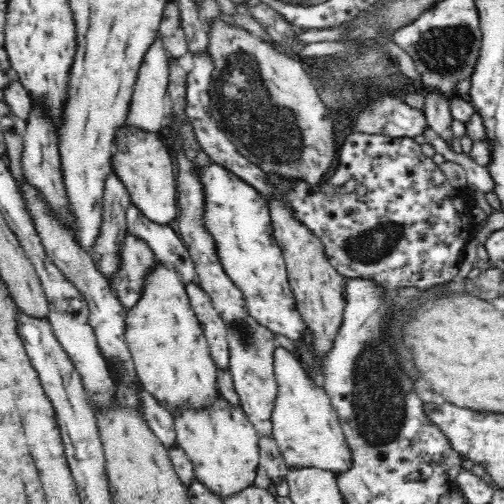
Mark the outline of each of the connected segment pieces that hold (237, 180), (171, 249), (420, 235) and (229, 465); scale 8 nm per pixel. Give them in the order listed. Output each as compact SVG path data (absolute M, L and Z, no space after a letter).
M214 162L202 171L198 168L198 173L206 205L204 228L215 240L224 272L242 291L249 315L274 334L298 340L306 333L305 324L297 312L282 249L273 238L268 200L237 174Z
M132 202L126 212L126 224L127 232L143 240L150 247L157 262L169 264L177 270L182 284L198 283L191 254L172 224L156 224L144 217Z
M352 133L347 136L346 141L337 152L338 166L329 180L324 180L318 185L311 185L304 181L294 181L289 184L291 188L287 192L288 205L294 213L296 220L299 220L310 232L313 232L324 245L325 255L330 264L345 278L363 278L364 280L375 280L380 286L394 286L404 288L415 286L421 292L428 290L431 292L432 286L446 284L452 281L460 271L460 263L464 258L465 248L468 241L474 236L476 221L473 220L472 209L474 203L467 201L465 191L452 187L438 164L427 158L421 151L421 142L410 138L391 138L379 133Z
M218 394L208 408L182 408L174 418L176 442L191 460L195 479L205 484L212 494L226 500L255 484L259 466L259 438L255 426L241 406L232 406Z

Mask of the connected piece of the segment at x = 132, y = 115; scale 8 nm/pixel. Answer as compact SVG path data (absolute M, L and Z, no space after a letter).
M159 34L156 40L152 42L152 46L148 48L148 52L144 54L144 60L140 64L139 72L137 73L137 82L135 90L131 99L131 111L129 112L126 124L132 127L138 127L147 132L157 134L165 124L166 120L166 106L164 106L164 96L167 93L168 87L168 59L169 55L166 53L163 42Z

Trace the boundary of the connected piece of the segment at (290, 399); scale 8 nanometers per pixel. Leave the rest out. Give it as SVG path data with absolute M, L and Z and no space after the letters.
M279 345L275 349L273 363L278 388L271 412L272 434L287 468L322 468L335 475L346 472L352 466L352 453L325 388L312 381L300 365L298 356Z

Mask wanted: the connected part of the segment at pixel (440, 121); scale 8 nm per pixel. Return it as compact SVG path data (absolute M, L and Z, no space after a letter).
M423 92L423 95L426 100L422 110L426 116L428 127L434 129L436 134L452 147L452 123L454 121L450 113L451 98L434 92Z

